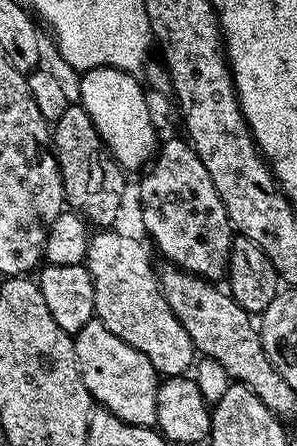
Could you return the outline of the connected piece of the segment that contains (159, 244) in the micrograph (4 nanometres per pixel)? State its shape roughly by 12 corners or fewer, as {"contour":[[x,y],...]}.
{"contour":[[164,140],[141,221],[170,264],[224,280],[229,214],[203,161]]}

